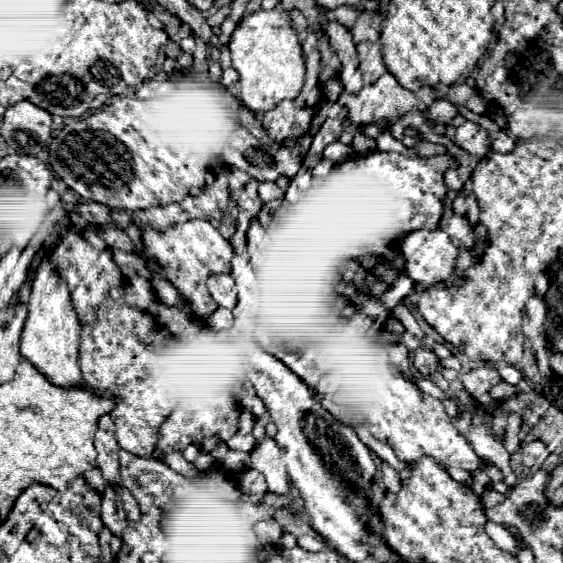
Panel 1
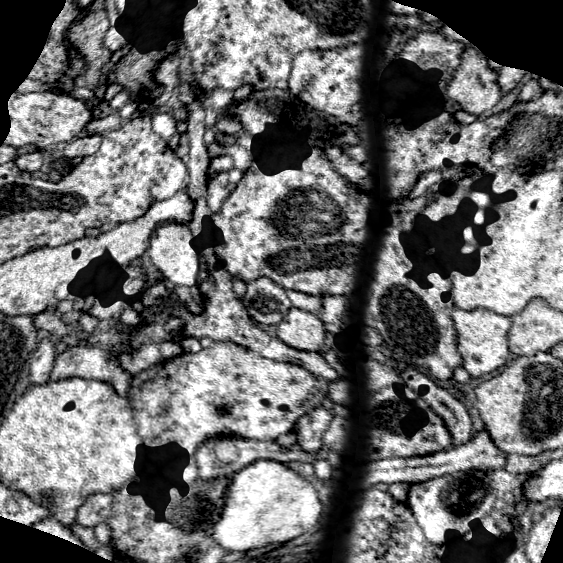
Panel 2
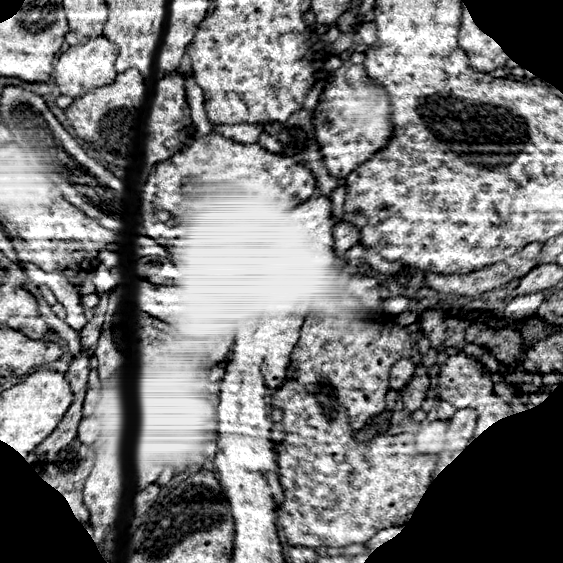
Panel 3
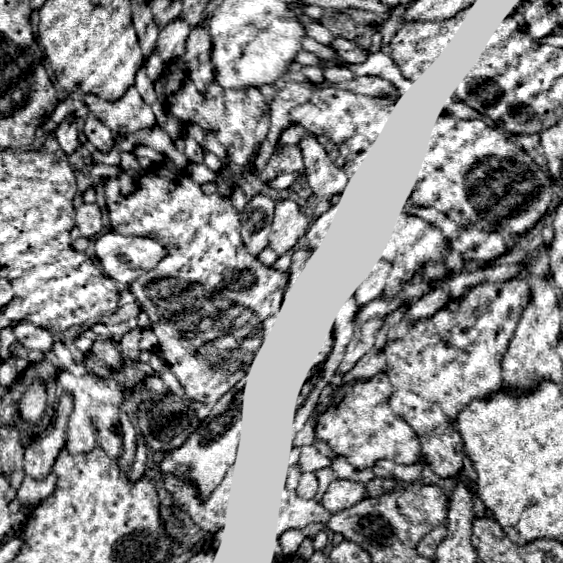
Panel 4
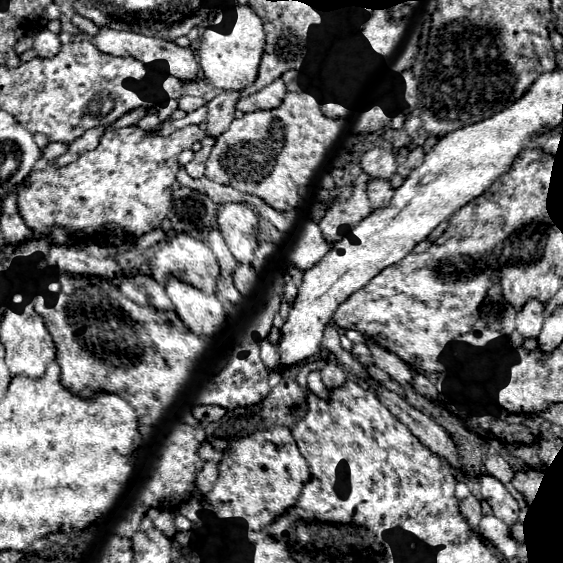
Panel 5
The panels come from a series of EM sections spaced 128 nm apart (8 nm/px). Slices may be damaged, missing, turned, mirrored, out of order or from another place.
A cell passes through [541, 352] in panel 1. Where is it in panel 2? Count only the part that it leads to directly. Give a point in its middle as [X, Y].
[85, 146]

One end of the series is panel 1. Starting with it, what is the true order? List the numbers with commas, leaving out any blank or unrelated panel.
1, 4, 2, 5, 3

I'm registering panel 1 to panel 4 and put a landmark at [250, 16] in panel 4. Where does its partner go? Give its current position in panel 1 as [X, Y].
[260, 27]

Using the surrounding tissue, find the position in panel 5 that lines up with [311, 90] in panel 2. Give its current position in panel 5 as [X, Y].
[283, 450]

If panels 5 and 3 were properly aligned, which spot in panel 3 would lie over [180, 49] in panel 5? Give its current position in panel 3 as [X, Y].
[3, 366]

